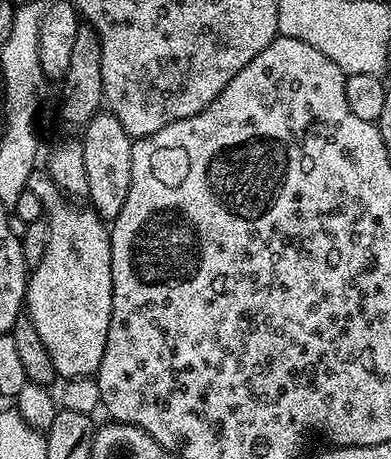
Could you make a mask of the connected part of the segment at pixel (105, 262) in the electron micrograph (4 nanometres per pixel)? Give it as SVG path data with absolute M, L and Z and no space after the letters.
M35 170L29 175L28 191L39 198L44 219L48 223L46 250L37 268L28 273L25 286L24 311L38 331L47 354L54 364L56 375L61 378L89 378L103 362L107 346L107 330L113 309L113 279L111 278L110 229L92 207L80 208L80 203L66 197L57 184L44 171Z

